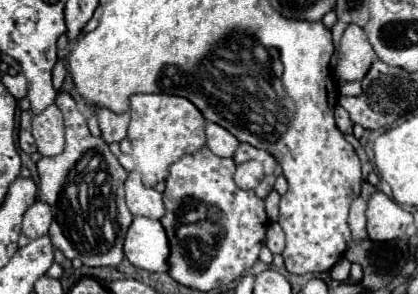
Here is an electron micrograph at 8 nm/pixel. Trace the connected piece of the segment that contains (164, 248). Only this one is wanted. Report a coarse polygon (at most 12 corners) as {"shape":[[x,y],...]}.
{"shape":[[134,217],[126,259],[146,271],[168,271],[160,221]]}

